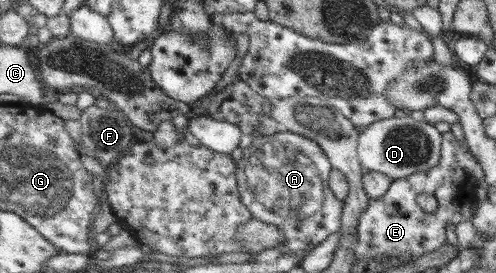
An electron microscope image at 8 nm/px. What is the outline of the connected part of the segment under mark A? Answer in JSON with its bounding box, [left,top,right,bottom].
[239,130,344,254]

